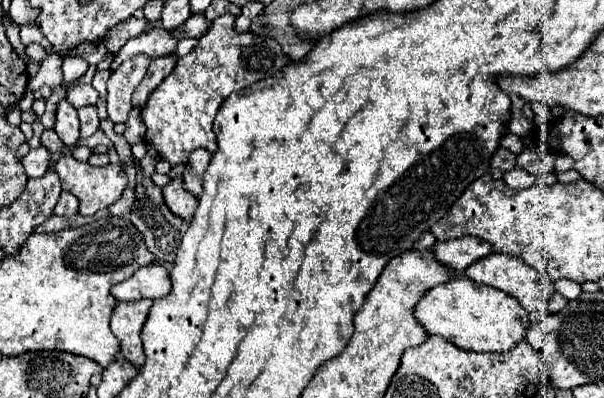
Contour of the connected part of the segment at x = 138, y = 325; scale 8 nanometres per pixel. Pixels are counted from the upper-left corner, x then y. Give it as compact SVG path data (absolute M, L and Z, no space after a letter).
M153 300L119 302L111 314L111 332L119 338L121 354L127 362L131 362L137 368L145 362L139 332L147 320L151 304Z

